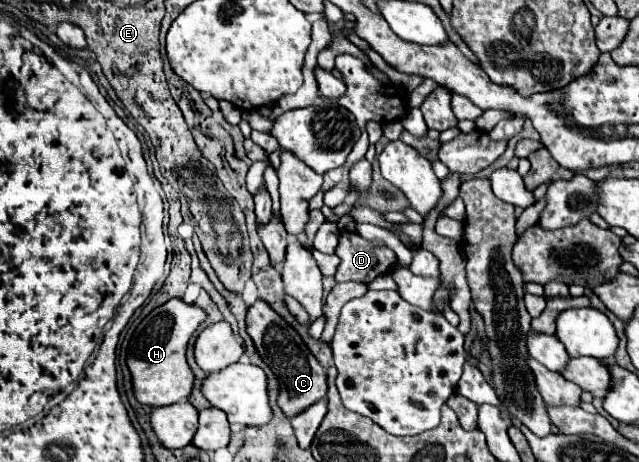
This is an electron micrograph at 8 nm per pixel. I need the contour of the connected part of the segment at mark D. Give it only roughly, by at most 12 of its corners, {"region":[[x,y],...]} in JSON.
{"region":[[341,232],[335,282],[369,284],[397,256],[383,240]]}

